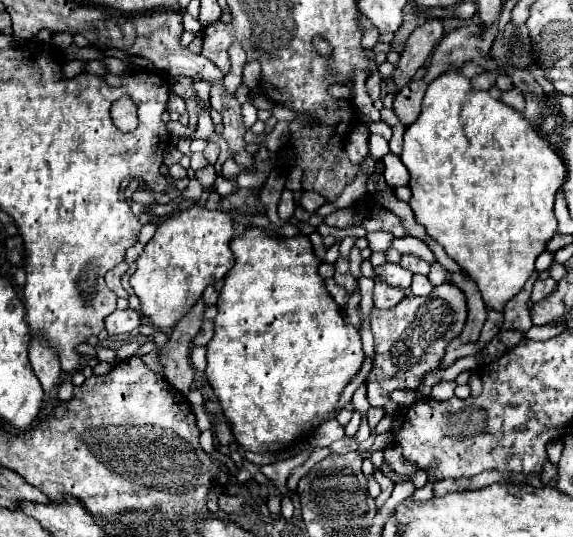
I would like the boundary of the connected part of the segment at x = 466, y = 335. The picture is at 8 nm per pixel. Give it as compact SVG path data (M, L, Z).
M455 271L451 273L451 283L457 285L465 297L467 297L467 323L465 323L465 329L461 333L461 341L477 341L479 333L481 333L481 327L485 323L485 317L487 317L487 311L485 311L485 301L481 299L481 293L477 289L477 285L465 277L463 271Z

